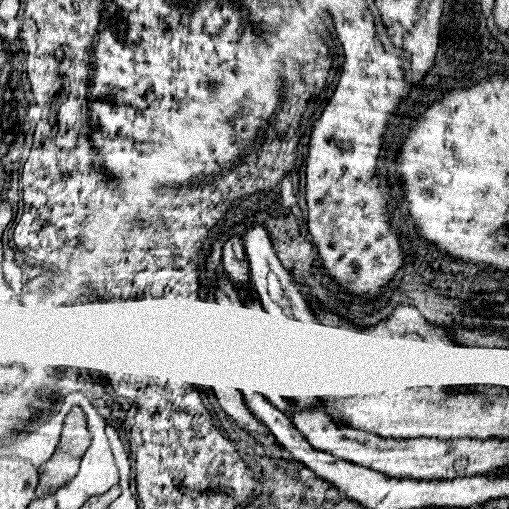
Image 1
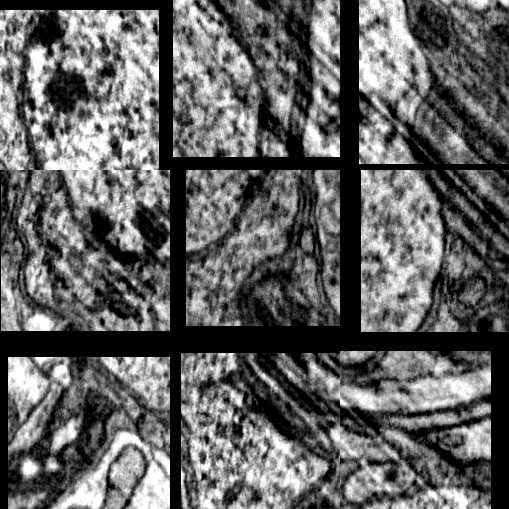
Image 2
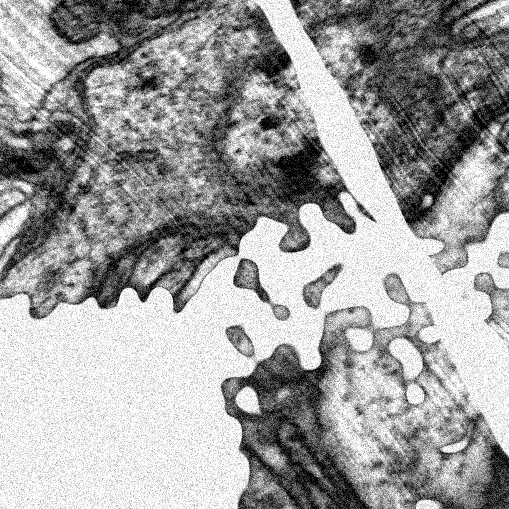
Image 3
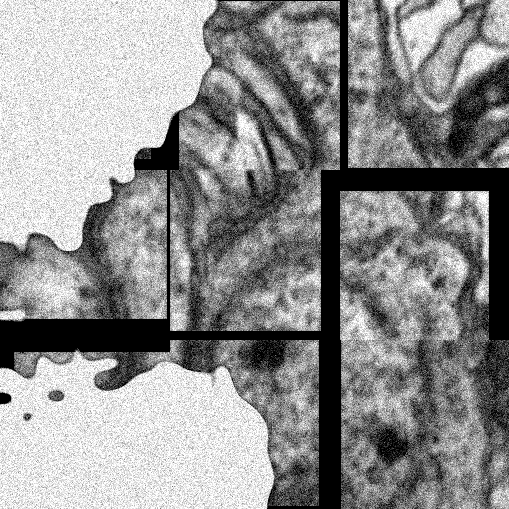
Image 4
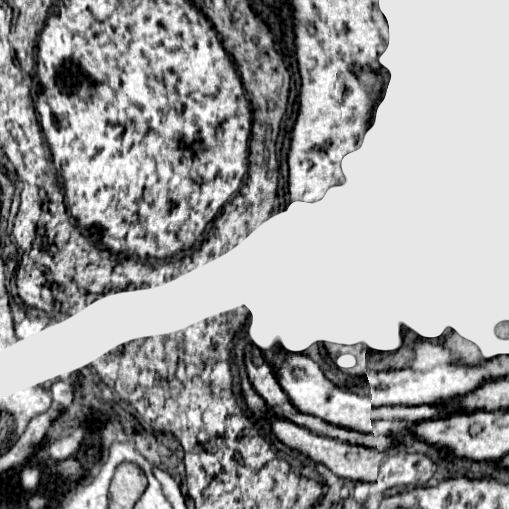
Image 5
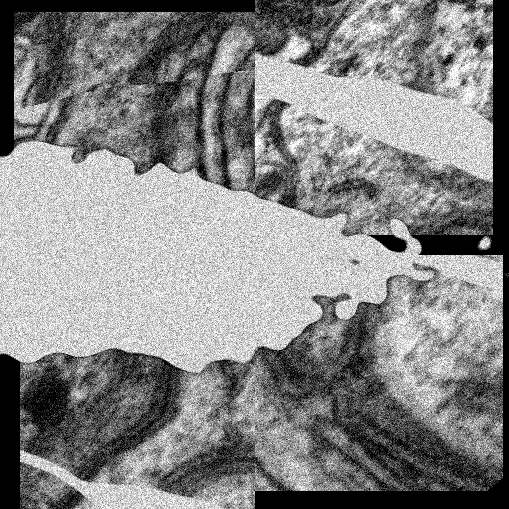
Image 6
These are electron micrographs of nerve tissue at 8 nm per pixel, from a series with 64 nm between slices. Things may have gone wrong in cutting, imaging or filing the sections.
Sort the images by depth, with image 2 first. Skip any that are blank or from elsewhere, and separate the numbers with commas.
2, 5, 4, 1, 6, 3

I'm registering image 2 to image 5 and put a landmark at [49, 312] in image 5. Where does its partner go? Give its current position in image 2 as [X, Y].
[56, 311]

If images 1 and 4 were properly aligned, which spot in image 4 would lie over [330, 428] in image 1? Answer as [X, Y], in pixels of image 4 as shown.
[189, 123]

